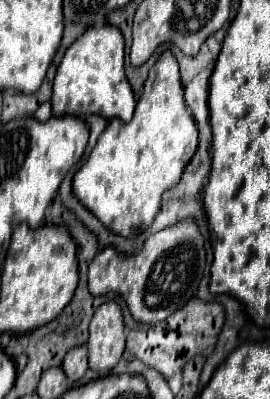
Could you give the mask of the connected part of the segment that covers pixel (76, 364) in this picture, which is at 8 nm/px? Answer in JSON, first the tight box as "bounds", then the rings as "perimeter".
{"bounds":[62,345,88,383],"perimeter":[[[84,345],[70,349],[62,363],[62,371],[66,373],[68,381],[78,383],[84,377],[86,369],[88,369],[88,349]]]}

